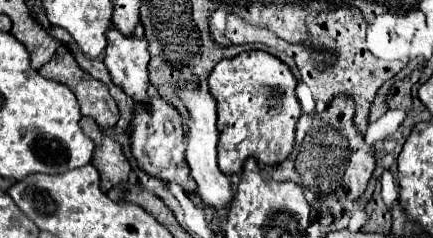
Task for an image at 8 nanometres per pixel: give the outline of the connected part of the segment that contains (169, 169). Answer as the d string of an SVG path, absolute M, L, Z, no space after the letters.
M153 99L149 109L135 105L135 117L131 121L131 151L137 165L151 177L165 183L177 183L185 191L195 191L195 181L183 159L183 137L181 115L165 99Z

